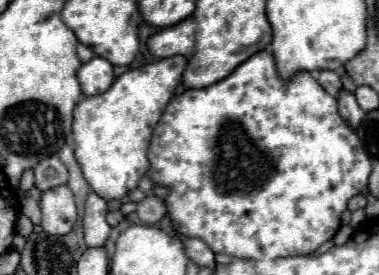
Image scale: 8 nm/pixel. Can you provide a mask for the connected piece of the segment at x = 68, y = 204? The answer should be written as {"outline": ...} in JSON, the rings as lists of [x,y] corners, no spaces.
{"outline":[[[55,187],[41,195],[41,227],[47,235],[61,237],[73,231],[77,223],[77,207],[69,187]]]}

